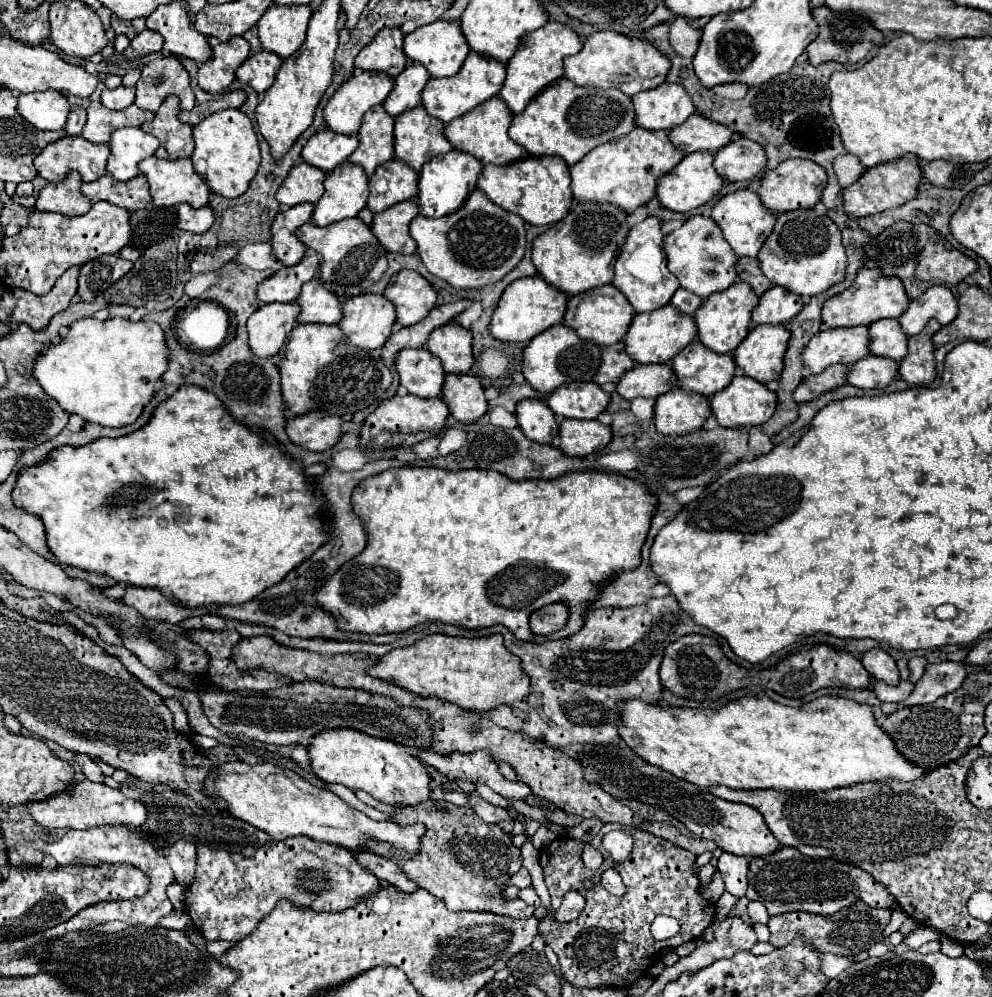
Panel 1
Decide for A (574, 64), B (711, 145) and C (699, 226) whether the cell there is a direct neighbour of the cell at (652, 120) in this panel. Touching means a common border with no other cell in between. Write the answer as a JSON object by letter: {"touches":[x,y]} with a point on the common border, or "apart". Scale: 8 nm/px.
{"A":{"touches":[648,89]},"B":{"touches":[682,122]},"C":"apart"}

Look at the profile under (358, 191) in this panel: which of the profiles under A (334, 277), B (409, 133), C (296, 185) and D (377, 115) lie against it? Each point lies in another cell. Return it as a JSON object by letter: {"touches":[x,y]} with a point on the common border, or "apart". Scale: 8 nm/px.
{"A":{"touches":[332,223]},"B":"apart","C":{"touches":[323,190]},"D":{"touches":[360,166]}}

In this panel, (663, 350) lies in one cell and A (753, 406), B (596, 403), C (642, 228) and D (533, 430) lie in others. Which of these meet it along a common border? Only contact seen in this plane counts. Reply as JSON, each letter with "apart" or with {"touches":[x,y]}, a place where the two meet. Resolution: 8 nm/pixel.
{"A":"apart","B":"apart","C":{"touches":[653,310]},"D":"apart"}

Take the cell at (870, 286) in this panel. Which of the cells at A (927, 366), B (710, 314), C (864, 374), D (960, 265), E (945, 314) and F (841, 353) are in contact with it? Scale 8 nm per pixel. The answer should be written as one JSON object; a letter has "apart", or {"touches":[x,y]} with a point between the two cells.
{"A":"apart","B":"apart","C":"apart","D":{"touches":[894,276]},"E":{"touches":[906,308]},"F":{"touches":[844,326]}}

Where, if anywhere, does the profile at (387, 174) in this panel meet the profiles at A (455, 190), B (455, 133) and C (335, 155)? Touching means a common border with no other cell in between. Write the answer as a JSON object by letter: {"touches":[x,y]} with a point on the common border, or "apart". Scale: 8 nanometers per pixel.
{"A":{"touches":[416,186]},"B":"apart","C":"apart"}

